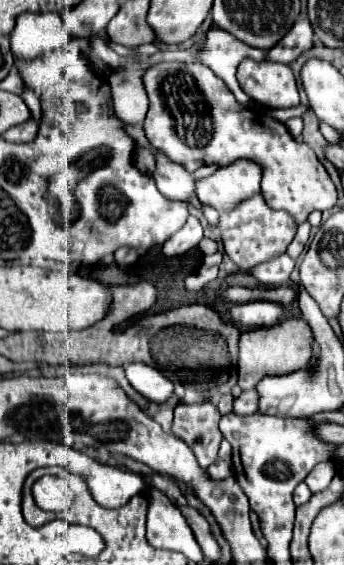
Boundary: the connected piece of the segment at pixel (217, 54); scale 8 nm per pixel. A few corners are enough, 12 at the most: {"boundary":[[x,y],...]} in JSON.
{"boundary":[[211,28],[197,57],[247,108],[255,102],[239,88],[243,58],[267,60],[267,50]]}

